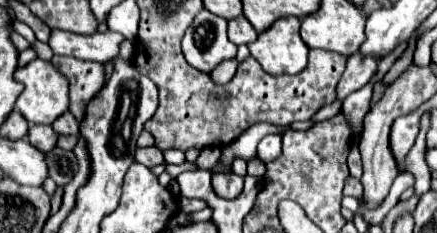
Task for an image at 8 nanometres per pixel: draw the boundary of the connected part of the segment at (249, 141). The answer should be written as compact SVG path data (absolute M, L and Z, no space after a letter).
M257 122L255 126L251 126L249 130L245 130L235 142L231 142L229 146L223 148L223 154L221 154L221 162L223 164L231 164L231 160L235 156L241 156L245 160L251 160L257 156L257 144L263 136L267 134L283 134L287 132L289 126L271 126L267 122Z

